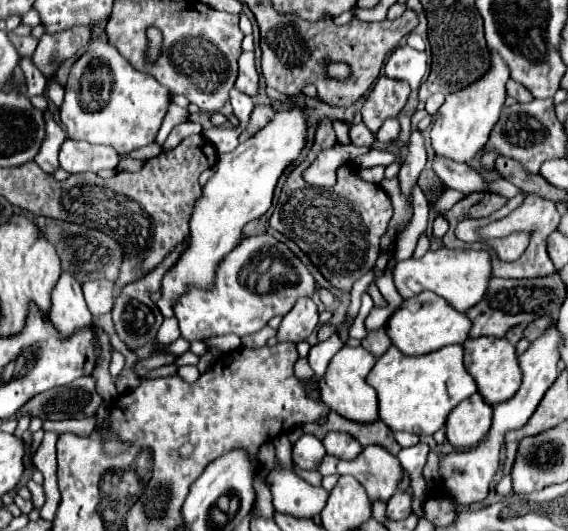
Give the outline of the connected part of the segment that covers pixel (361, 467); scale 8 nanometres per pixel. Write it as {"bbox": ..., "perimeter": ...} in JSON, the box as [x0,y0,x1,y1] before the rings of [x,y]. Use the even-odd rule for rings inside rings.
{"bbox":[318,445,404,503],"perimeter":[[[378,445],[364,447],[364,451],[354,461],[342,461],[332,455],[326,455],[318,471],[322,475],[352,475],[366,489],[372,503],[388,501],[404,477],[400,461]]]}

